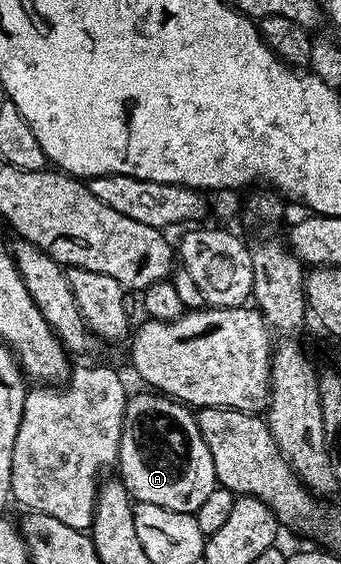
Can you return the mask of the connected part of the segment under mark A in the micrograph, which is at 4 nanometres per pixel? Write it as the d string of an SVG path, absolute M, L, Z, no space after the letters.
M142 390L146 392L138 392L129 397L126 401L126 413L122 419L122 437L120 438L120 450L118 451L117 471L120 473L122 485L128 489L131 497L139 504L151 504L152 506L164 506L173 512L195 513L198 507L208 499L208 494L212 494L212 490L216 486L216 477L214 474L214 459L208 450L208 446L204 442L204 438L200 434L200 426L198 425L197 415L187 405L165 395L159 394L154 390Z

